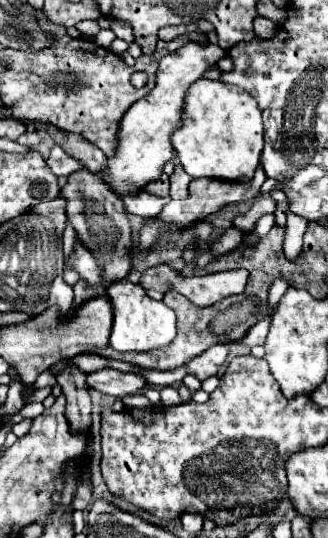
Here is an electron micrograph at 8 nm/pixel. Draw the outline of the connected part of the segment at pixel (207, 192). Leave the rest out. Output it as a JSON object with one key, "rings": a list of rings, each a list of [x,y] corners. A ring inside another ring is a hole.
{"rings":[[[258,165],[254,177],[252,177],[248,183],[220,181],[220,179],[206,179],[206,177],[202,177],[202,179],[192,179],[192,183],[190,183],[190,195],[188,195],[186,199],[182,199],[182,201],[170,201],[170,203],[162,209],[160,217],[162,217],[166,223],[172,223],[172,225],[178,227],[178,229],[188,227],[188,225],[192,225],[192,223],[204,219],[206,215],[216,213],[220,207],[224,207],[224,205],[228,205],[228,203],[254,199],[254,197],[260,193],[260,187],[262,187],[264,181],[266,181],[266,173],[262,171],[262,165]]]}

